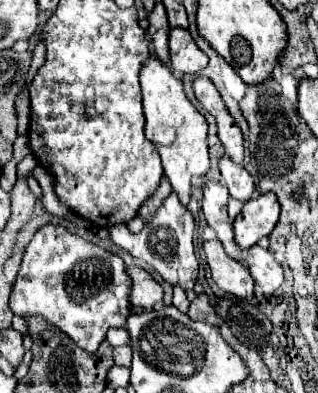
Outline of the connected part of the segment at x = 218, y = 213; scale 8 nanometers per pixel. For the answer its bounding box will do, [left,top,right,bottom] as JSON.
[203,181,241,261]

